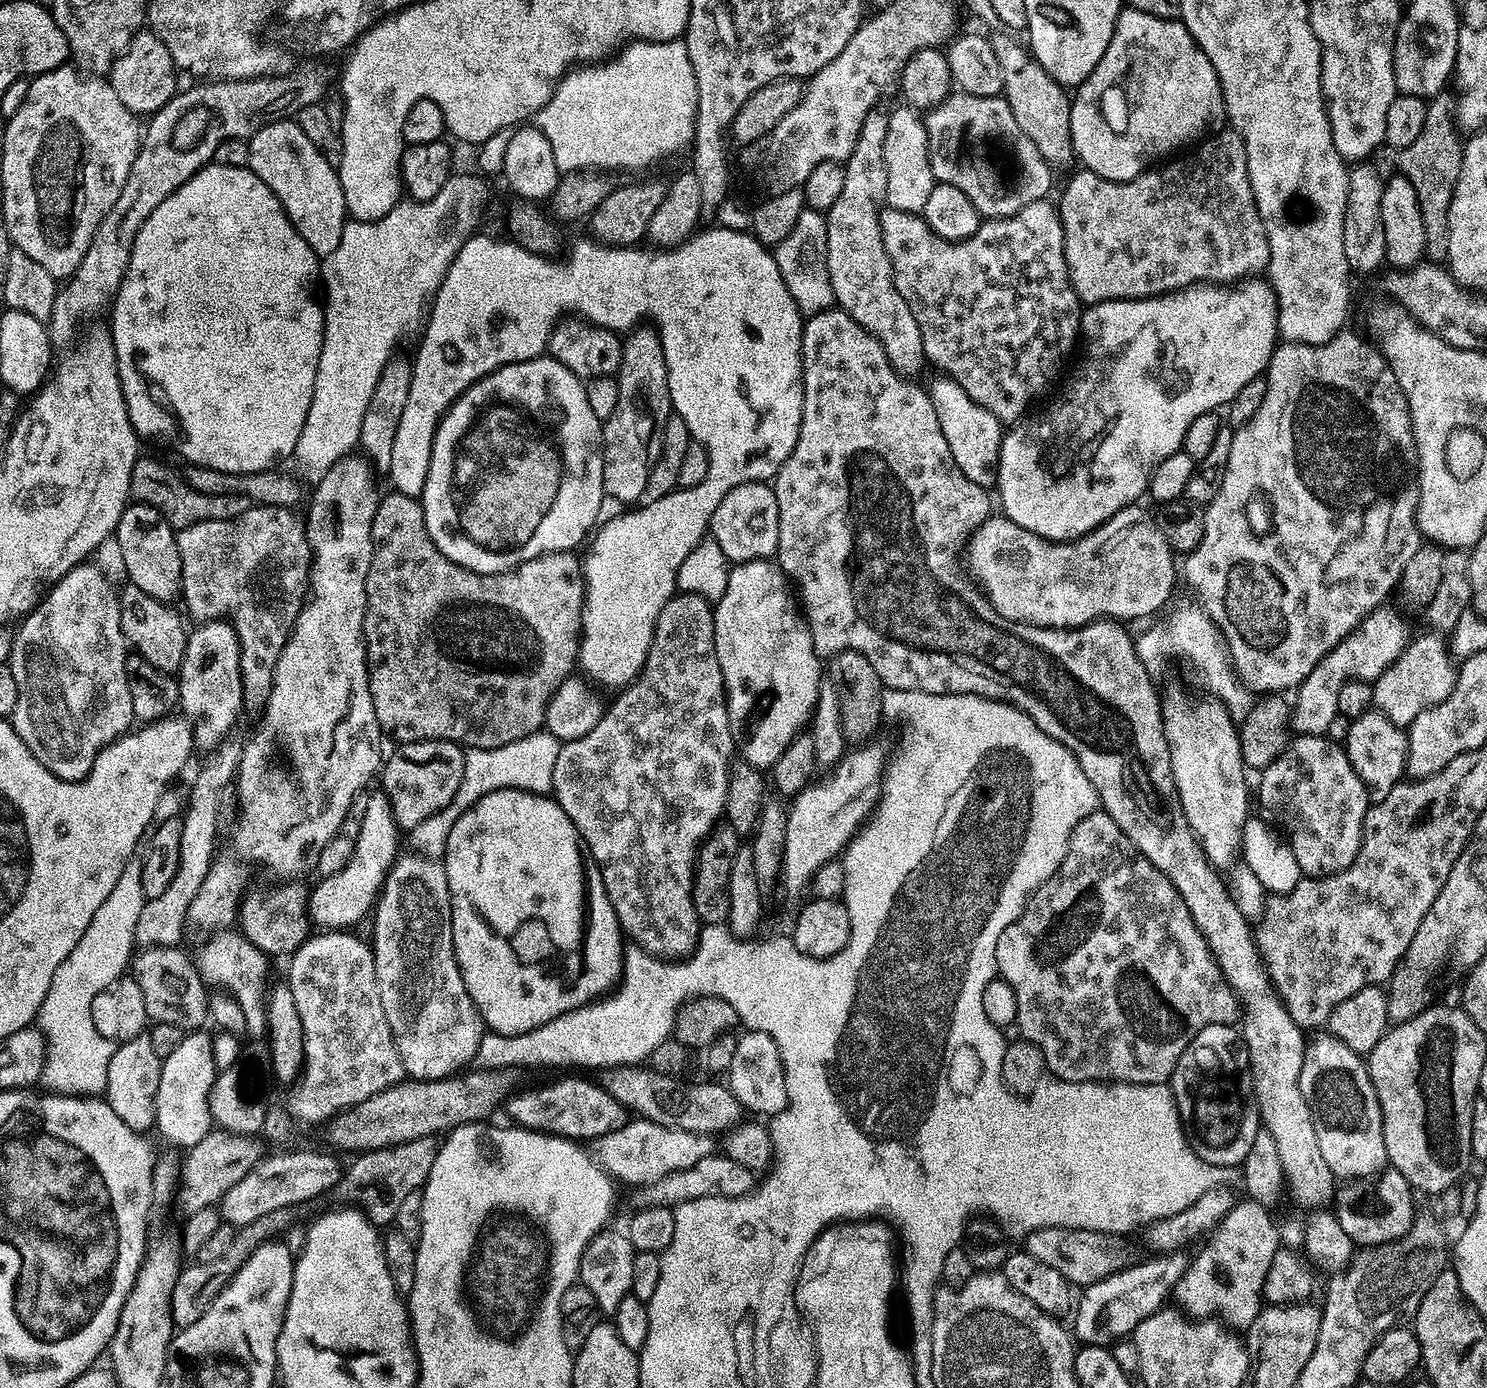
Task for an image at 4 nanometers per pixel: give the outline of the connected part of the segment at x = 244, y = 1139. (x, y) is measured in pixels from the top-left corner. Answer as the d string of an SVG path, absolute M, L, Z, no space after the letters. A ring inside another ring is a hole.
M213 1130L209 1132L201 1142L191 1145L182 1156L180 1166L180 1186L178 1189L178 1200L182 1203L191 1205L193 1202L197 1208L206 1208L209 1205L219 1205L220 1199L226 1194L226 1190L230 1190L230 1186L240 1182L246 1174L250 1174L250 1170L259 1160L262 1159L264 1150L258 1142L258 1138L253 1135L242 1136L241 1134L231 1134L223 1130Z

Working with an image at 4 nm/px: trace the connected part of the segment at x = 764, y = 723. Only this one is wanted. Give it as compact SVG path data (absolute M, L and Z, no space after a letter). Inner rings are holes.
M771 559L751 560L737 564L729 571L726 594L714 604L714 638L718 666L722 666L724 691L728 693L735 751L746 763L761 770L771 769L772 764L782 758L782 750L786 750L792 739L809 727L822 683L821 657L814 650L808 622L779 564Z

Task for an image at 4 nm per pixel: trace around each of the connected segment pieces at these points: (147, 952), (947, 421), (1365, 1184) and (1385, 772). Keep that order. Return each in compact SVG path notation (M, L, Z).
M180 946L141 947L130 961L130 979L138 982L142 999L146 1001L146 1014L152 1024L169 1024L185 1030L196 1030L203 1020L209 1019L209 989L200 971L196 969L193 957L187 956Z
M943 374L933 375L932 385L926 391L934 406L934 414L938 414L938 426L942 430L942 438L946 438L946 446L950 454L954 454L954 462L958 462L958 470L970 478L970 482L991 485L996 478L1000 443L1005 429L1002 422L986 406L978 406L958 382Z
M1385 1170L1367 1180L1344 1182L1334 1193L1334 1211L1342 1230L1350 1234L1353 1245L1372 1248L1376 1244L1394 1242L1410 1230L1418 1209L1412 1205L1414 1189L1402 1174L1395 1170Z
M1369 710L1352 722L1350 734L1342 745L1347 752L1358 778L1368 791L1369 801L1375 802L1386 798L1394 786L1405 779L1408 767L1408 734L1401 725L1390 722L1386 714Z

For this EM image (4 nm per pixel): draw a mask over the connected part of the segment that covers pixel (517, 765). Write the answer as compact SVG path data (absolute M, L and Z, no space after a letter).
M541 730L530 734L526 738L518 738L518 742L506 742L506 746L493 748L468 748L464 754L464 769L462 770L462 786L458 786L458 794L438 814L430 814L426 822L418 822L407 833L406 840L413 844L415 851L421 856L429 858L443 857L446 842L450 838L450 830L478 798L486 798L486 794L494 794L494 790L517 788L527 792L551 793L554 782L554 761L558 759L561 741Z

